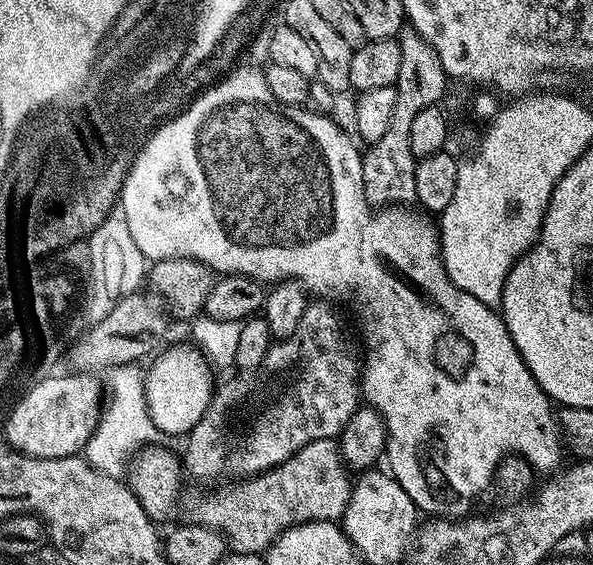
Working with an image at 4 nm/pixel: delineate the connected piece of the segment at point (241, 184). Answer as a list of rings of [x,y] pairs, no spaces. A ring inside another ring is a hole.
[[[235,68],[209,89],[203,89],[184,112],[159,124],[138,152],[134,166],[126,172],[120,194],[120,215],[128,223],[128,231],[132,231],[132,239],[136,239],[136,247],[140,247],[147,262],[191,257],[218,275],[239,273],[263,283],[299,281],[315,298],[329,299],[334,303],[343,301],[350,308],[351,315],[358,320],[358,329],[362,332],[364,356],[361,358],[361,396],[369,408],[376,410],[386,420],[385,464],[390,464],[389,472],[400,483],[400,487],[408,491],[412,503],[423,514],[430,513],[426,515],[434,519],[458,519],[469,514],[471,509],[466,501],[480,496],[489,487],[490,480],[495,480],[499,463],[511,455],[524,458],[530,468],[539,474],[557,470],[564,450],[559,414],[550,396],[543,391],[540,383],[536,383],[532,371],[528,371],[516,343],[512,343],[512,335],[502,321],[501,312],[480,303],[480,299],[472,299],[468,291],[460,291],[460,287],[448,279],[440,256],[440,233],[435,222],[433,225],[430,222],[433,220],[425,212],[414,207],[382,207],[372,211],[364,195],[362,153],[354,146],[355,138],[350,138],[332,118],[313,113],[310,107],[279,107],[268,87],[265,72],[261,68],[242,68]],[[454,493],[462,501],[454,501]]]

